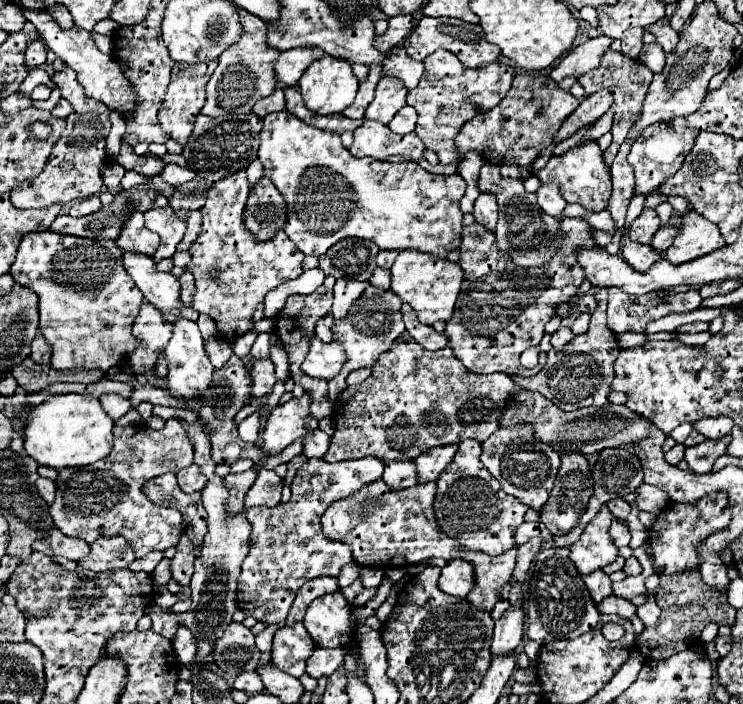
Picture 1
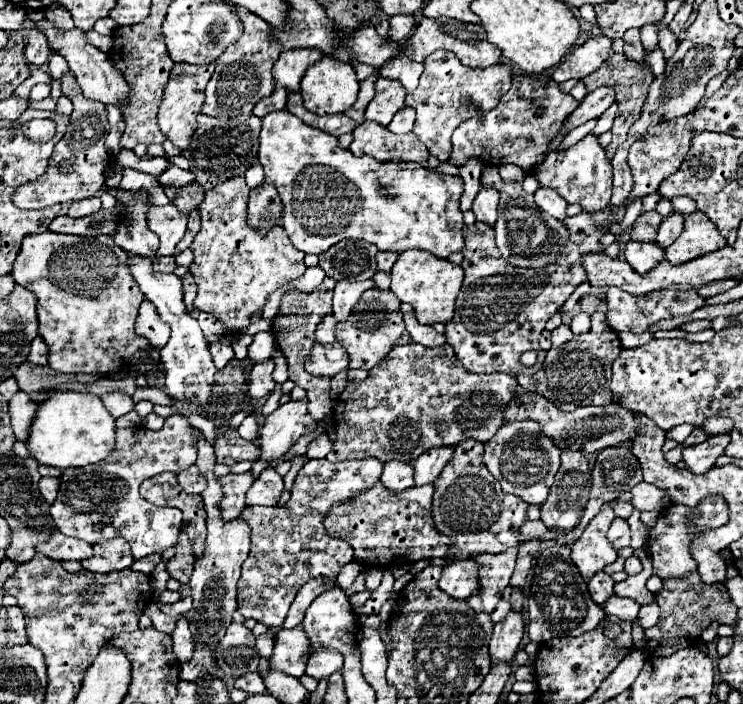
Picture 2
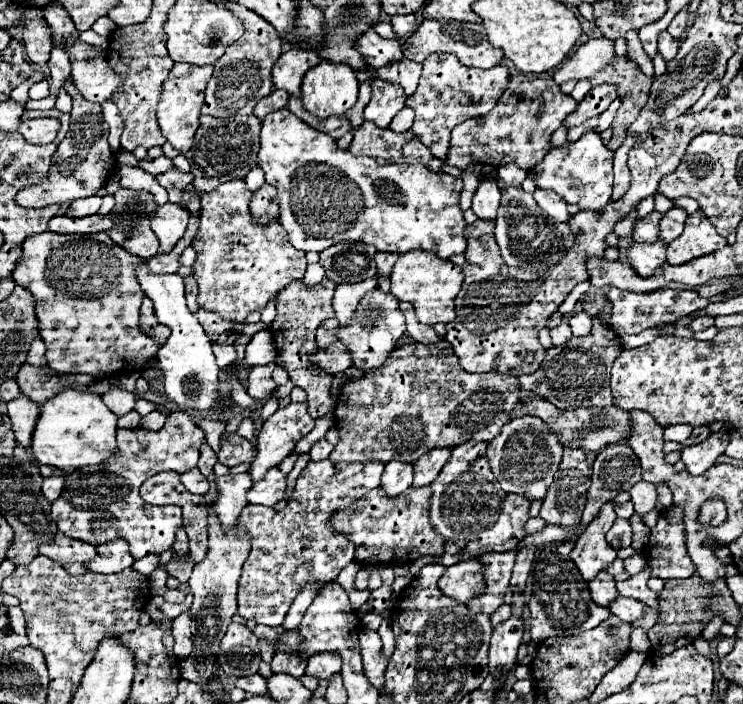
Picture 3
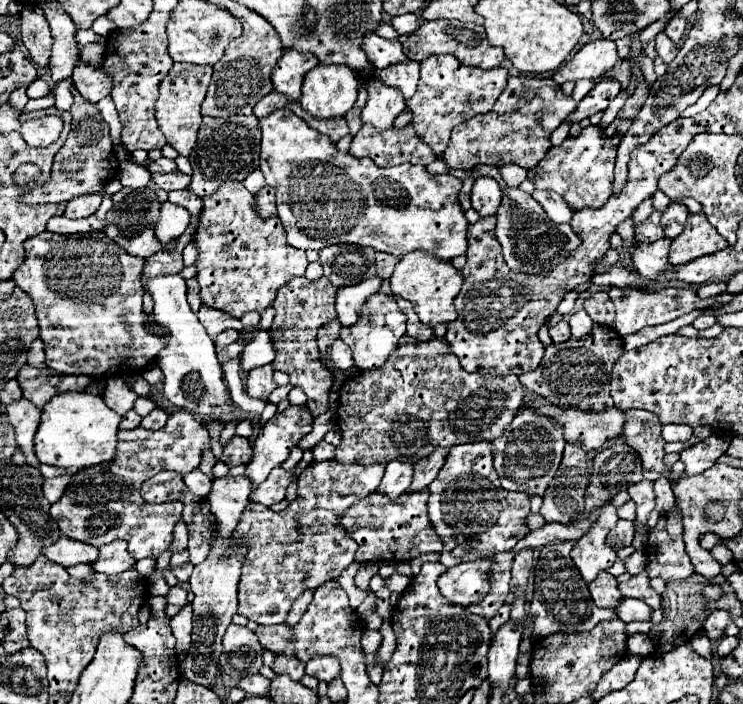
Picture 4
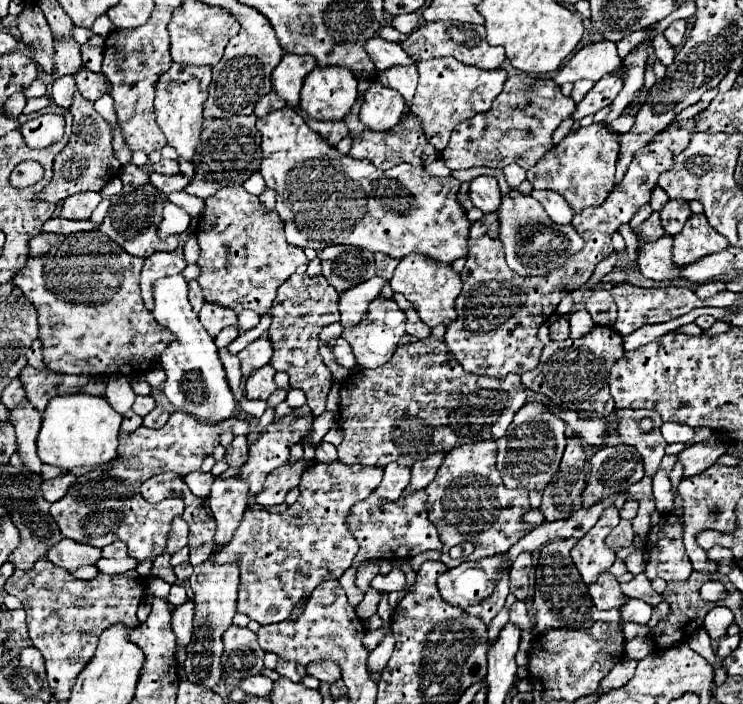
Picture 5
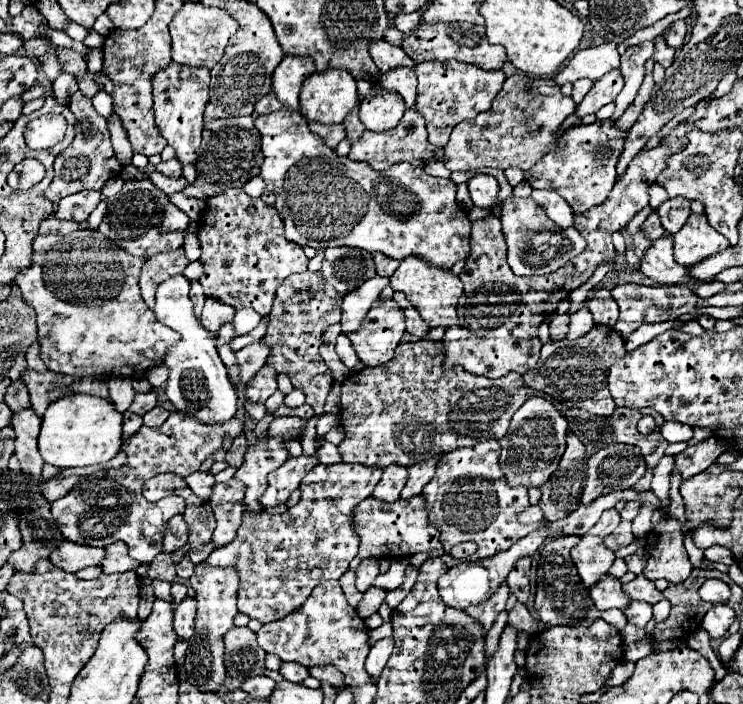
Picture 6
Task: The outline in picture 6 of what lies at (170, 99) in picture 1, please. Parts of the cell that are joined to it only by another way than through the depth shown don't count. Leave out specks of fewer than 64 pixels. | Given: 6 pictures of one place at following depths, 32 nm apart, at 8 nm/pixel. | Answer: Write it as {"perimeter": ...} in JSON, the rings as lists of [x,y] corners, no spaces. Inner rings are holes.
{"perimeter":[[[172,62],[166,70],[158,72],[152,80],[154,84],[154,114],[156,126],[168,144],[176,150],[178,160],[184,164],[196,162],[196,152],[202,142],[202,122],[204,122],[204,106],[208,102],[208,84],[210,70],[208,68],[188,68]]]}

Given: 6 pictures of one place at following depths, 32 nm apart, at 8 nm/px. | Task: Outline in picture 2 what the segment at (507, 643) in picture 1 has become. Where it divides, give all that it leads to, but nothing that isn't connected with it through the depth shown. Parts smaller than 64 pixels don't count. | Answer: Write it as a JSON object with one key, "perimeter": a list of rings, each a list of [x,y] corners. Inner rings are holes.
{"perimeter":[[[510,610],[502,622],[494,624],[494,634],[490,640],[492,662],[512,660],[522,642],[522,634],[524,634],[524,614]]]}

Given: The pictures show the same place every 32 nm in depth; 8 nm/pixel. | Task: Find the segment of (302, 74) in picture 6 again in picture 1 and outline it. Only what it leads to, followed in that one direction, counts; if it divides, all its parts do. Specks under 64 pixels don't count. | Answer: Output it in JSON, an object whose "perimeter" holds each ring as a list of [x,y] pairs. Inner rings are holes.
{"perimeter":[[[294,48],[294,50],[284,50],[280,52],[280,58],[276,62],[276,78],[284,86],[298,86],[300,76],[312,64],[324,54],[320,48]]]}

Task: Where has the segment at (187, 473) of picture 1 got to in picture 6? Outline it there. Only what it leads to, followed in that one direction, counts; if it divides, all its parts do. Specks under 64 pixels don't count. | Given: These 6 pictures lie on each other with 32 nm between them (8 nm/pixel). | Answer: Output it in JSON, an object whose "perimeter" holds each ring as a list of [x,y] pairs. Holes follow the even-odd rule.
{"perimeter":[[[194,472],[194,474],[186,476],[184,480],[186,480],[186,484],[190,486],[190,490],[192,490],[196,496],[200,496],[200,498],[204,498],[204,500],[208,500],[208,498],[212,496],[212,484],[214,484],[216,480],[214,480],[214,476],[212,476],[210,472]]]}

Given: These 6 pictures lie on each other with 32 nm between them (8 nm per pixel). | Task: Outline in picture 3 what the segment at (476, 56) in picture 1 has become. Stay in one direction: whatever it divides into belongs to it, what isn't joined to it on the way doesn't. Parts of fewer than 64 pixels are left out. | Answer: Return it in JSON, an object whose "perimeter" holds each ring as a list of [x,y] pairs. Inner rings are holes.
{"perimeter":[[[424,20],[418,26],[418,30],[404,40],[402,48],[404,48],[404,56],[414,62],[422,62],[434,52],[452,52],[458,56],[458,60],[464,66],[474,66],[474,68],[492,68],[500,64],[504,56],[500,48],[494,48],[486,40],[486,32],[482,24],[468,24],[458,20]]]}

